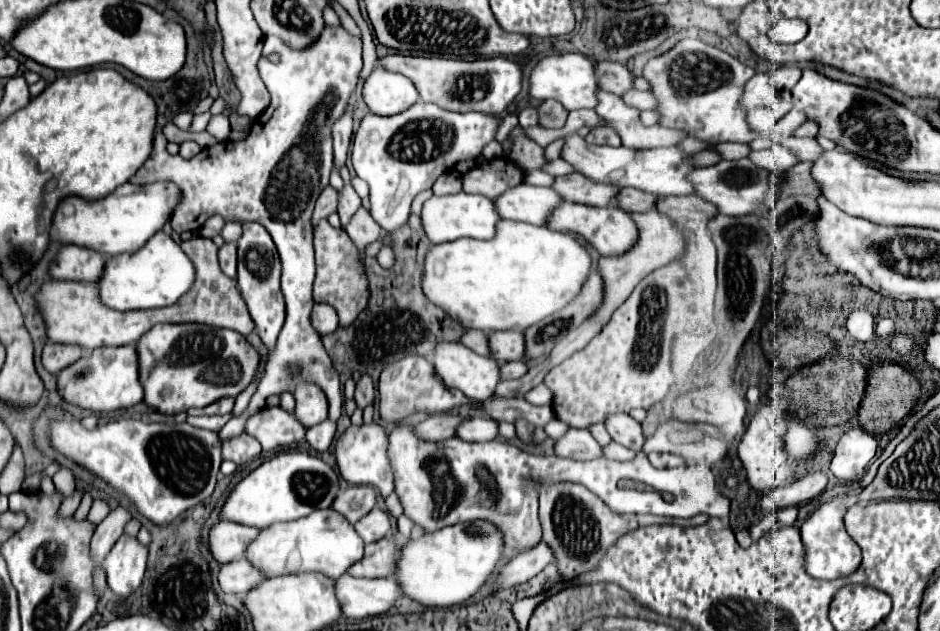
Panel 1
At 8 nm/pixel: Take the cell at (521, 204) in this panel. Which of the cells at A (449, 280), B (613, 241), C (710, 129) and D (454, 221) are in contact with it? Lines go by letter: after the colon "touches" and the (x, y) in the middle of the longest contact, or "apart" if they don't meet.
A: touches (523, 222)
B: touches (551, 213)
C: apart
D: touches (495, 211)

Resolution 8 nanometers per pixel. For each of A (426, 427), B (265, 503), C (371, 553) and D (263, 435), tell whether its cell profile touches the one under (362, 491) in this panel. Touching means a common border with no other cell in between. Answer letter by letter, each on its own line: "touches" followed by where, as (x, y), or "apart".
A: apart
B: touches (334, 498)
C: apart
D: apart

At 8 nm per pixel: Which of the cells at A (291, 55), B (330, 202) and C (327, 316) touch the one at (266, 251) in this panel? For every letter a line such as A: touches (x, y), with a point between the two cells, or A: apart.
A: touches (280, 275)
B: apart
C: apart

